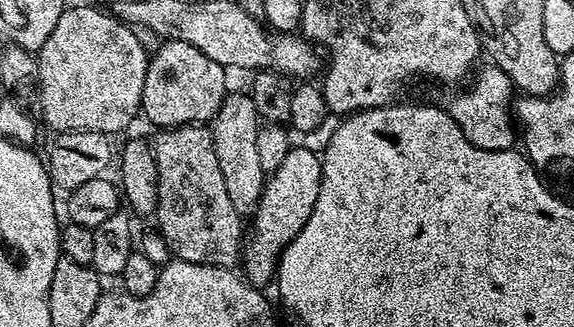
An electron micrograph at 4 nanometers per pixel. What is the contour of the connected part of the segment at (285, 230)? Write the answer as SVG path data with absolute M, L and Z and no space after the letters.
M292 146L282 164L264 181L264 193L251 213L252 237L247 237L242 248L242 272L253 285L264 286L276 274L276 266L280 263L280 253L284 245L306 226L310 218L310 210L314 210L314 202L318 202L318 190L322 178L321 157L315 152Z

